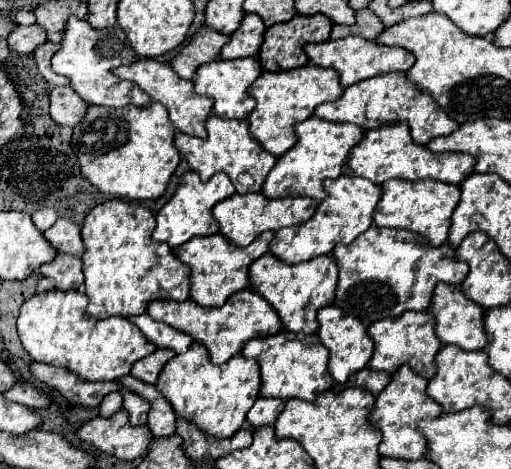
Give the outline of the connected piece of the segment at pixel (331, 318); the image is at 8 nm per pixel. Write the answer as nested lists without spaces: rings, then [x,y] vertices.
[[[324,306],[318,310],[318,316],[316,316],[320,328],[318,328],[318,338],[320,342],[328,348],[330,352],[330,360],[328,360],[328,372],[332,374],[332,378],[340,384],[344,384],[354,372],[362,370],[370,356],[372,356],[372,340],[370,336],[366,334],[366,326],[352,314],[344,314],[340,308],[336,306]]]

